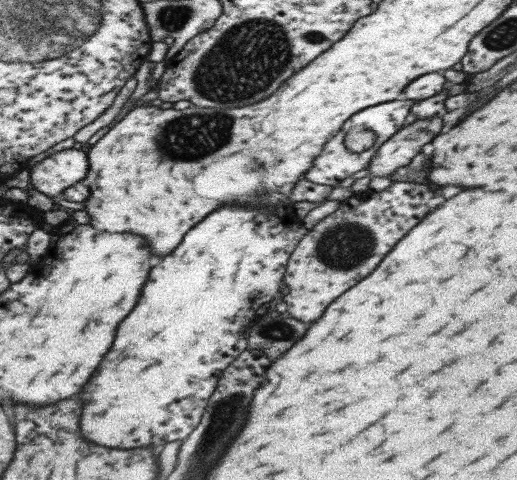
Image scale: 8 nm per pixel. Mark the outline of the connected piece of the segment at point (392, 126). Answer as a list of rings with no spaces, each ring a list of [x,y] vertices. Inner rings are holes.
[[[402,98],[402,100],[396,100],[396,102],[384,102],[384,104],[380,104],[380,106],[366,108],[364,112],[356,112],[354,116],[350,116],[350,120],[346,120],[346,124],[342,124],[342,130],[336,132],[336,134],[326,142],[326,146],[322,148],[322,152],[314,158],[314,164],[312,164],[312,168],[304,174],[304,180],[310,180],[310,182],[320,184],[320,186],[336,188],[336,186],[340,184],[340,180],[352,176],[354,172],[358,172],[358,170],[362,170],[362,168],[368,168],[368,166],[370,166],[370,160],[376,156],[378,148],[380,148],[386,140],[390,140],[398,130],[404,128],[404,126],[402,126],[402,124],[404,124],[404,118],[408,116],[408,112],[410,112],[410,108],[412,108],[414,104],[416,104],[414,100]],[[362,128],[372,130],[372,132],[376,134],[376,142],[372,144],[372,148],[368,148],[368,150],[360,152],[360,154],[348,152],[346,146],[344,146],[344,136],[346,136],[350,130],[362,130]]]

